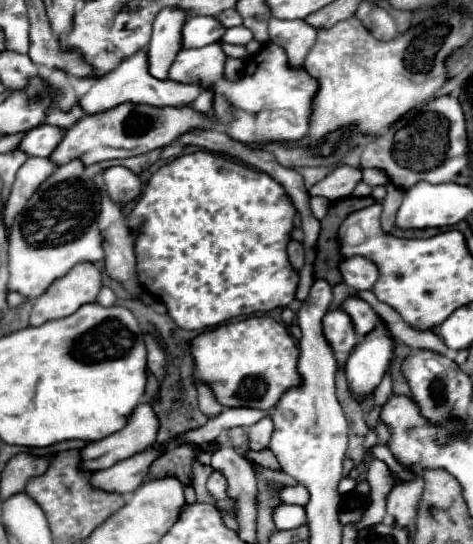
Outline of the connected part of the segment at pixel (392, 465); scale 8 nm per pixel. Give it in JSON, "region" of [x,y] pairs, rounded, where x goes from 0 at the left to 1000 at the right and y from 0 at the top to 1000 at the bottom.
{"region":[[[791,820],[791,824],[782,827],[782,835],[786,835],[791,842],[803,842],[803,846],[812,846],[812,849],[820,853],[820,860],[825,860],[825,864],[833,864],[841,875],[850,875],[850,879],[863,879],[863,882],[879,879],[879,871],[875,871],[871,864],[863,864],[863,860],[850,860],[850,857],[837,849],[837,842],[825,835],[825,827],[820,827],[816,820]]]}

